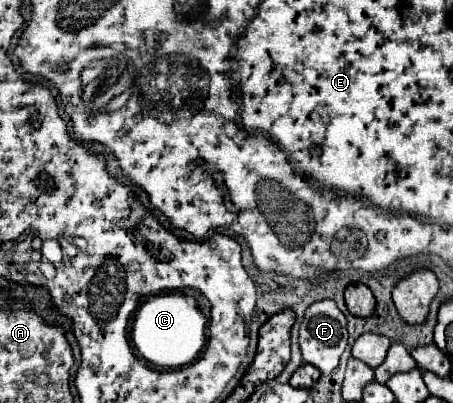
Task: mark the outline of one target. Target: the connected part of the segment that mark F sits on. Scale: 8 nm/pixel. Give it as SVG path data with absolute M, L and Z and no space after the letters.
M330 299L324 301L316 301L306 309L304 321L300 325L300 351L304 357L304 363L314 365L316 369L320 369L324 375L332 373L338 363L340 363L340 355L344 353L348 343L348 331L346 331L346 317L344 313L338 309L338 305Z

